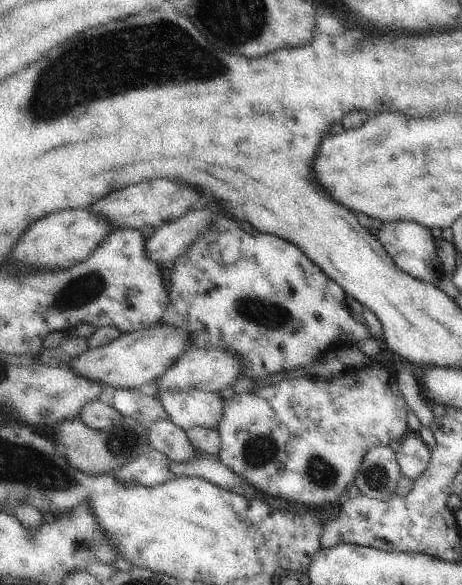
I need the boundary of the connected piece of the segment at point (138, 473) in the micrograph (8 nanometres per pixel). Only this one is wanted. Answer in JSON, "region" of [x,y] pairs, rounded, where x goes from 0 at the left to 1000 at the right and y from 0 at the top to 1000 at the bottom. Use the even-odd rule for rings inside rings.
{"region":[[[331,766],[242,810],[251,812],[255,826],[268,826],[268,829],[299,826],[299,829],[333,831],[374,817],[368,805],[368,781]]]}

